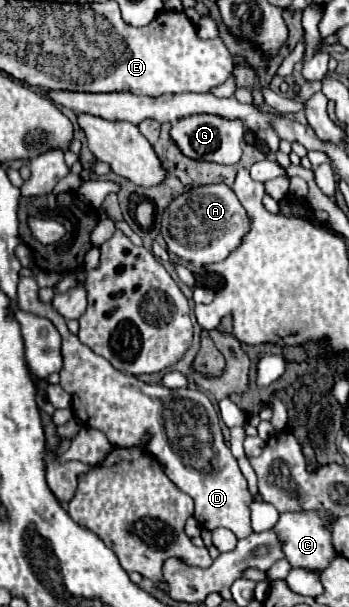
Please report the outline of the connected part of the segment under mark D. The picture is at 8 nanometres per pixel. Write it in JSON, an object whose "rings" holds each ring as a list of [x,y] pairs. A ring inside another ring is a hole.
{"rings":[[[20,277],[16,303],[18,309],[26,313],[50,319],[62,335],[60,353],[64,365],[60,385],[72,395],[72,413],[82,425],[102,431],[114,447],[138,447],[142,439],[148,437],[146,451],[164,465],[168,479],[182,493],[194,499],[194,517],[202,529],[226,527],[238,539],[252,533],[248,507],[252,495],[244,475],[240,473],[238,461],[224,443],[216,409],[204,393],[190,391],[188,387],[166,389],[160,385],[148,385],[114,369],[106,359],[96,355],[68,331],[66,321],[52,309],[50,303],[38,301],[38,285],[34,277]]]}

